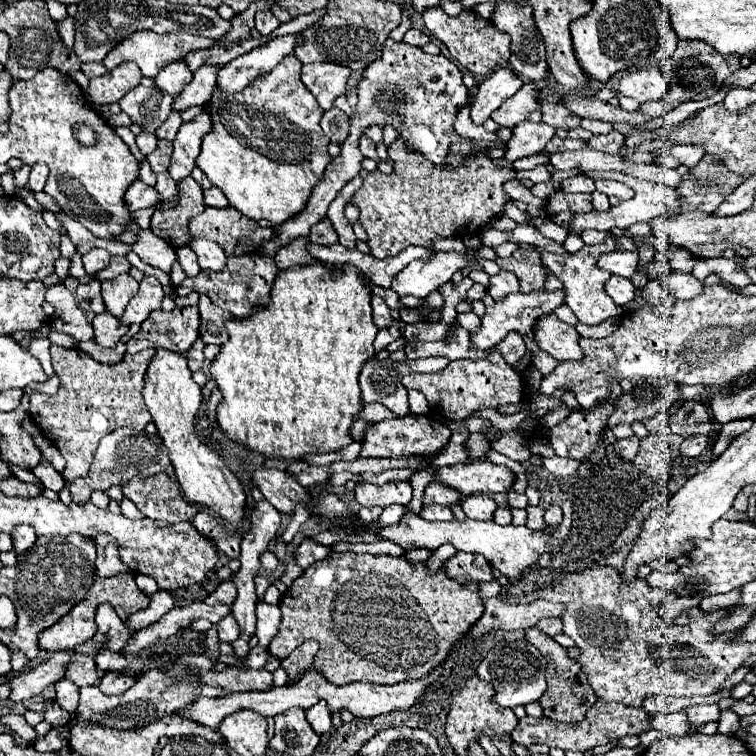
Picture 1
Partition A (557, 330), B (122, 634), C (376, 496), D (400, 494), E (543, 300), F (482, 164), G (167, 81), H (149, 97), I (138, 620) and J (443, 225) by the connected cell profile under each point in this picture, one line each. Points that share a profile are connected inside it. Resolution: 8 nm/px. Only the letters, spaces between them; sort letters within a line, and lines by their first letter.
A
B
C D
E
F J
G
H
I

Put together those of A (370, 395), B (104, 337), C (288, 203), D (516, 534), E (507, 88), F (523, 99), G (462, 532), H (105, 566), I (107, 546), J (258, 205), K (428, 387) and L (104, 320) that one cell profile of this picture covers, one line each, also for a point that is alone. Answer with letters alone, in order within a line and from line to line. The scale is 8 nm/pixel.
A
B L
C J
D G
E
F
H I
K

